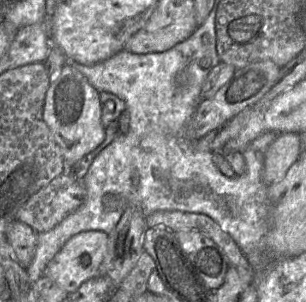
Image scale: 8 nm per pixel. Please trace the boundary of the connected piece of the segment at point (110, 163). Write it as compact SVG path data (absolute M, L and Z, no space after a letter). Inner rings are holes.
M198 26L188 39L167 51L133 53L122 50L109 59L93 65L83 65L66 58L66 63L83 74L99 92L111 92L124 101L125 109L129 112L129 129L126 134L117 134L114 140L93 159L81 180L86 189L83 203L50 231L37 233L35 256L26 268L31 284L44 275L47 264L71 237L90 230L110 234L128 205L139 208L144 217L156 211L205 214L214 219L233 238L246 257L257 249L268 230L270 221L268 186L262 178L264 160L268 147L280 133L269 131L254 139L242 152L246 171L234 177L227 177L220 172L213 161L212 151L200 150L196 148L195 141L189 141L184 137L184 127L200 102L201 88L210 72L200 66L204 52L202 40L204 33L199 31ZM183 69L188 70L188 73L181 74Z

